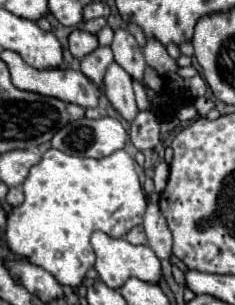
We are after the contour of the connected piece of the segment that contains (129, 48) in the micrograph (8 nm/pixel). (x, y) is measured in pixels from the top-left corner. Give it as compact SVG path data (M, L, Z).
M116 29L114 41L112 41L112 51L114 51L114 61L124 67L134 79L144 81L144 69L146 61L142 55L142 49L138 47L136 39L132 37L130 31L126 29Z

